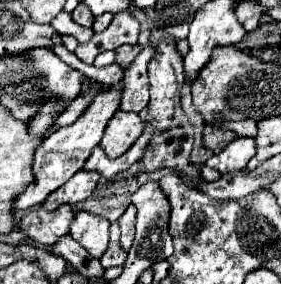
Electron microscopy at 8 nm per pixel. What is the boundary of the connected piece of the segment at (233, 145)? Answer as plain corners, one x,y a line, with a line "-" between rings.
241,137
239,141
231,141
223,151
213,153
205,165
211,169
217,169
221,175
233,173
233,171
243,171
249,159
255,155
255,143
249,137

